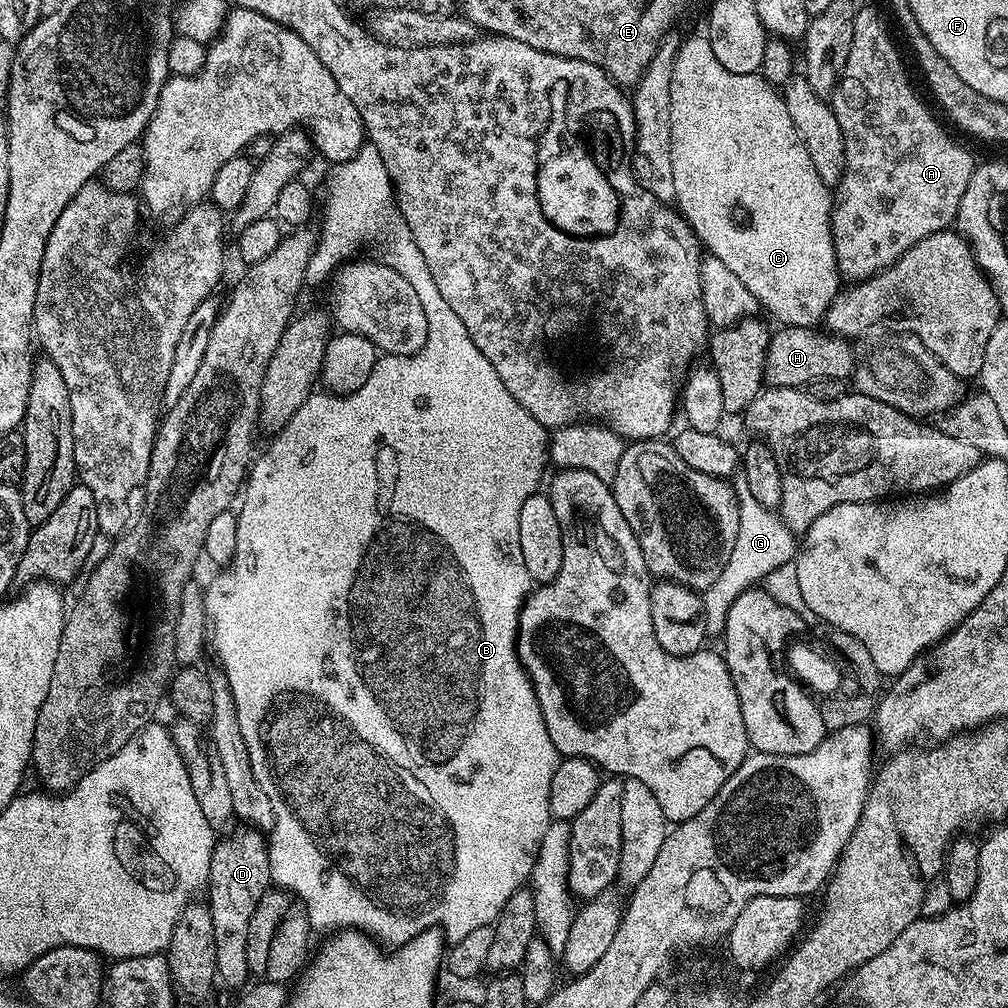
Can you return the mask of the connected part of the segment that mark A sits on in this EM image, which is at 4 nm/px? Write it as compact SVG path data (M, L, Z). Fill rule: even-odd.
M857 7L854 18L854 38L850 38L850 54L846 58L846 66L840 75L840 81L836 84L836 89L832 91L830 97L832 112L838 118L838 126L842 126L842 138L844 139L844 149L846 158L844 159L844 173L840 183L835 185L834 199L832 201L832 237L834 238L834 250L836 251L836 266L841 277L848 282L859 282L868 280L871 276L876 276L883 268L890 267L910 246L922 242L935 232L945 231L955 221L958 214L958 206L962 202L962 194L966 194L966 186L972 177L974 159L960 144L955 144L950 137L944 133L944 128L932 117L932 112L920 101L918 93L912 89L912 84L908 81L908 72L904 69L904 64L900 61L900 52L892 45L892 36L888 33L888 28L884 25L884 20L872 8Z

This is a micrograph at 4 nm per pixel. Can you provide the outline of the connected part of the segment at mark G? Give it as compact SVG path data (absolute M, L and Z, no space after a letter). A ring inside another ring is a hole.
M736 488L738 502L738 538L734 538L734 550L730 550L730 558L726 558L726 566L722 566L722 574L702 593L704 617L709 633L720 634L724 631L726 614L732 603L747 588L759 585L778 566L793 563L798 555L798 536L785 526L775 511L762 506L758 498L749 488Z

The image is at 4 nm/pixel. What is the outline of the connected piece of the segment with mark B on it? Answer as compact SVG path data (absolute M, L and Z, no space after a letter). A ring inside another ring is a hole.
M384 354L384 355L381 355L381 356L380 356L380 357L379 357L379 359L377 359L377 362L376 362L376 365L375 365L375 366L374 366L374 370L370 370L370 378L366 378L366 382L365 382L365 383L364 383L364 385L362 385L362 386L361 386L361 387L360 387L360 389L358 389L358 391L356 391L356 392L353 392L353 393L351 393L351 394L349 394L349 395L346 395L346 396L337 396L337 395L335 395L335 394L323 394L323 395L324 395L324 396L319 396L319 394L313 394L313 395L311 395L311 396L308 396L308 397L307 397L307 398L306 398L306 402L302 402L302 406L298 406L298 410L294 410L294 418L290 418L290 422L286 422L286 426L285 426L285 427L284 427L284 429L282 429L282 431L280 431L280 432L277 432L277 433L275 433L275 435L273 435L273 436L272 436L272 437L271 437L271 439L269 439L269 440L272 440L272 441L270 441L270 442L269 442L269 444L268 444L268 449L266 449L266 450L265 450L265 452L264 452L264 453L262 453L262 454L261 454L261 456L260 456L260 453L259 453L259 455L257 455L257 456L256 456L256 457L255 457L255 460L254 460L254 463L253 463L253 464L252 464L252 465L251 465L251 468L250 468L250 471L249 471L249 472L248 472L248 473L247 473L247 476L246 476L246 487L245 487L245 488L244 488L244 489L243 489L243 492L242 492L242 500L243 500L243 496L244 496L244 505L242 505L242 506L241 506L241 508L238 508L238 515L237 515L237 517L236 517L236 525L237 525L237 526L238 526L238 546L234 546L234 558L233 558L233 559L232 559L232 560L231 560L231 562L229 562L229 563L228 563L228 565L226 565L226 567L225 567L225 568L224 568L224 569L223 569L223 570L220 570L220 571L217 571L217 572L220 572L220 573L218 573L218 574L217 574L217 576L216 576L216 577L214 577L214 578L213 578L213 580L212 580L212 585L210 585L210 586L209 586L209 585L207 585L207 588L206 588L206 591L205 591L205 593L204 593L204 601L205 601L205 602L206 602L206 614L207 614L207 615L208 615L208 619L209 619L209 621L210 621L210 648L213 648L213 650L214 650L214 651L216 651L216 656L217 656L217 658L218 658L218 659L220 659L220 664L218 664L218 668L219 668L219 671L221 671L221 672L223 672L223 673L224 673L224 676L225 676L225 677L226 677L226 679L228 679L228 685L229 685L229 686L230 686L230 690L231 690L231 691L232 691L232 693L233 693L233 694L234 694L234 702L235 702L235 703L236 703L236 709L237 709L237 710L238 710L238 726L240 726L240 727L241 727L241 728L242 728L242 742L246 742L246 754L247 754L247 755L248 755L248 758L249 758L249 760L250 760L250 766L251 766L251 767L252 767L252 773L253 773L253 774L254 774L254 778L255 778L255 779L256 779L256 783L257 783L257 784L259 784L259 785L260 785L260 789L262 789L262 790L263 790L263 791L264 791L264 793L265 793L265 794L266 794L266 798L270 798L270 806L271 806L271 807L272 807L272 809L273 809L273 810L274 810L274 818L275 818L275 819L276 819L276 827L275 827L275 829L274 829L274 831L273 831L273 832L272 832L272 833L271 833L271 836L270 836L270 855L271 855L271 857L272 857L272 884L273 884L273 885L275 885L275 887L276 887L276 888L277 888L277 889L280 889L280 890L283 890L283 891L285 891L285 892L290 892L290 893L292 893L292 895L293 895L293 896L295 896L295 897L296 897L296 899L297 899L297 900L299 900L299 901L300 901L300 903L301 903L301 904L303 904L303 905L304 905L304 909L306 909L306 910L307 910L307 911L308 911L308 920L309 920L309 921L310 921L310 923L311 923L311 924L312 924L312 927L313 927L313 929L315 929L315 931L316 931L316 932L317 932L317 933L319 933L319 932L324 932L324 933L323 933L323 934L328 934L328 933L331 933L331 932L332 932L332 931L333 931L333 930L355 930L355 931L357 931L357 932L367 932L367 933L368 933L368 935L369 935L369 936L371 936L371 937L373 937L373 938L375 938L375 939L376 939L376 940L377 940L377 941L379 941L379 943L380 943L380 944L381 944L381 945L384 945L384 946L399 946L399 945L402 945L402 944L405 944L405 943L406 943L406 942L410 942L410 941L411 941L411 940L412 940L412 939L413 939L413 938L415 938L415 936L417 936L417 935L418 935L418 934L422 934L422 933L423 933L423 932L425 932L425 930L426 930L426 929L428 929L428 928L439 928L439 929L440 929L440 931L441 931L441 932L443 932L443 933L444 933L444 938L445 938L445 941L448 941L448 942L455 942L455 941L458 941L458 940L461 940L461 939L462 939L462 938L466 938L466 934L470 934L470 933L472 933L472 932L473 932L473 931L474 931L474 930L478 930L478 926L486 926L486 925L487 925L487 924L491 924L491 925L493 925L493 924L495 924L495 922L496 922L496 919L497 919L497 918L498 918L498 914L499 914L499 913L500 913L500 911L501 911L501 910L502 910L502 906L506 906L506 898L510 898L510 894L514 894L514 893L515 893L515 892L517 892L517 890L519 890L519 889L520 889L520 888L522 888L522 887L525 887L525 885L527 885L527 884L528 884L528 883L529 883L529 880L530 880L530 877L531 877L531 874L532 874L532 871L533 871L533 870L534 870L534 862L535 862L535 859L536 859L536 858L537 858L537 857L538 857L538 850L539 850L539 846L540 846L540 845L541 845L541 843L542 843L542 836L543 836L543 835L545 835L545 834L546 834L546 828L547 828L547 826L548 826L548 824L549 824L549 823L551 823L551 822L552 822L552 821L553 821L553 819L552 819L552 815L551 815L551 814L550 814L550 778L554 778L554 770L555 770L555 769L556 769L556 765L557 765L557 764L559 764L559 763L560 763L560 761L561 761L561 759L562 759L562 757L561 757L561 755L560 755L560 753L559 753L559 752L557 752L557 751L556 751L556 747L555 747L555 746L554 746L554 742L550 742L550 730L546 730L546 722L545 722L545 721L544 721L544 719L543 719L543 718L542 718L542 710L541 710L541 709L540 709L540 707L539 707L539 706L538 706L538 698L537 698L537 697L536 697L536 695L535 695L535 694L534 694L534 690L533 690L533 689L532 689L532 681L531 681L531 680L529 680L529 678L528 678L528 674L527 674L527 672L525 672L525 671L524 671L524 668L523 668L523 667L522 667L522 666L521 666L521 665L520 665L520 656L519 656L519 655L518 655L518 654L517 654L517 653L516 653L516 634L517 634L517 632L519 632L519 630L520 630L520 607L521 607L521 606L522 606L522 605L523 605L523 604L524 604L524 602L525 602L525 600L527 600L527 599L528 599L528 597L529 597L529 595L530 595L530 589L531 589L531 588L532 588L532 587L533 587L533 584L534 584L534 581L532 581L532 579L531 579L531 578L530 578L530 574L529 574L529 573L528 573L528 571L527 571L527 570L526 570L526 562L525 562L525 561L524 561L524 560L523 560L523 558L522 558L522 546L521 546L521 545L520 545L520 543L519 543L519 542L518 542L518 514L522 514L522 513L523 513L523 512L525 512L525 510L526 510L526 505L527 505L527 504L524 504L524 503L526 503L526 502L527 502L527 500L528 500L528 499L530 499L530 498L531 498L531 496L532 496L532 495L534 495L534 494L535 494L535 492L536 492L536 487L538 487L538 486L539 486L539 484L540 484L540 471L542 471L542 470L543 470L543 468L544 468L544 463L545 463L545 464L546 464L546 465L547 465L547 464L548 464L548 463L549 463L549 460L550 460L550 457L549 457L549 455L548 455L548 442L549 442L549 439L550 439L550 432L549 432L549 429L547 429L547 428L543 428L543 427L542 427L542 425L540 425L540 424L539 424L539 423L538 423L538 421L536 421L536 420L535 420L535 419L534 419L534 417L533 417L533 416L532 416L532 415L531 415L531 414L530 414L530 413L529 413L529 412L527 412L527 411L526 411L526 410L525 410L525 409L524 409L524 408L523 408L523 407L522 407L522 406L521 406L521 405L520 405L520 404L519 404L519 402L518 402L518 401L516 401L516 399L515 399L515 398L514 398L514 394L509 394L509 396L440 396L440 388L424 388L424 372L416 372L416 364L396 364L396 356L390 356L390 355L387 355L387 354Z

